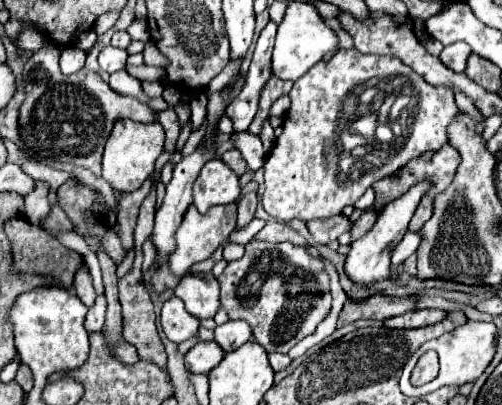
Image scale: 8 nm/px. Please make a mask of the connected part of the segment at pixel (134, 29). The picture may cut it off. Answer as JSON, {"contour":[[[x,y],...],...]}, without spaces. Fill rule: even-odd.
{"contour":[[[135,19],[127,28],[132,40],[147,42],[150,40],[149,28],[146,19]]]}

